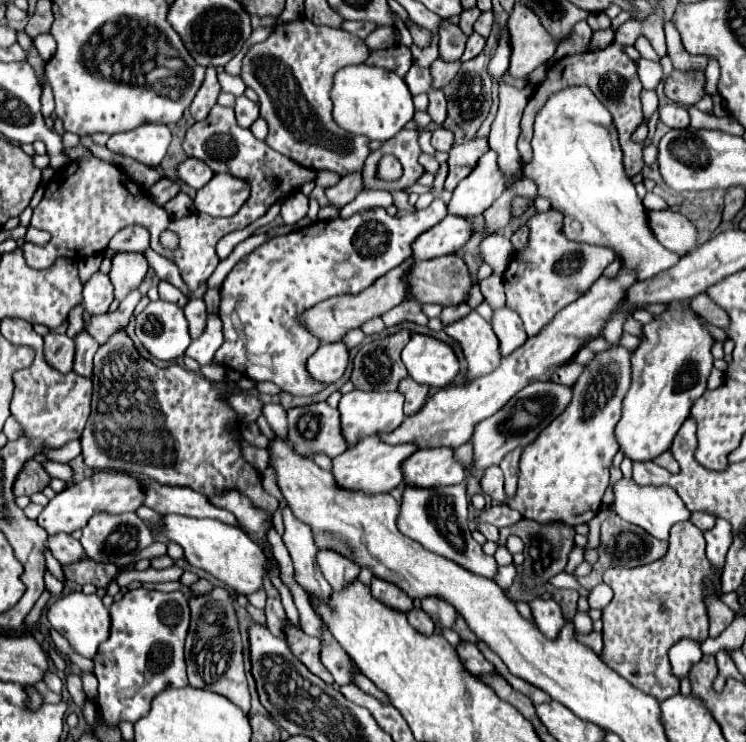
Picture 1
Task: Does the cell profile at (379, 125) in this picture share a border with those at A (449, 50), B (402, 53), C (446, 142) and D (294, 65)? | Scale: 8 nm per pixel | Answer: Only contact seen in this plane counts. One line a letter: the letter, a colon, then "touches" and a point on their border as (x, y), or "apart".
A: apart
B: touches (384, 68)
C: apart
D: touches (332, 103)

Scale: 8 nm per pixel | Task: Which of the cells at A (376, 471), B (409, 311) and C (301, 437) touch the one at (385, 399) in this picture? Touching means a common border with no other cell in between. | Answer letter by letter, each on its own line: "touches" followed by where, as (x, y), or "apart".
A: touches (363, 438)
B: apart
C: touches (341, 428)

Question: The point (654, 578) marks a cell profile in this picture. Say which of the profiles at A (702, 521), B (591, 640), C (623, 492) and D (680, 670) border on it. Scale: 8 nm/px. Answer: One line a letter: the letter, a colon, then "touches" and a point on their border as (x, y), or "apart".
A: touches (696, 525)
B: touches (603, 643)
C: touches (673, 525)
D: touches (674, 646)

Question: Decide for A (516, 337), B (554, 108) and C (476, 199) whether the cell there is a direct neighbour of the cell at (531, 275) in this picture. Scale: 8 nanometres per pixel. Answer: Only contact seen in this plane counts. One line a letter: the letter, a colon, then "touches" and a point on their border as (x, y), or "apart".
A: touches (520, 319)
B: touches (578, 241)
C: apart

